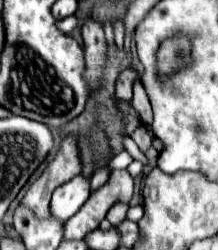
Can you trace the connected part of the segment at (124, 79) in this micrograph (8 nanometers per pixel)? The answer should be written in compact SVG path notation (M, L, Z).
M128 68L128 70L124 70L124 72L120 74L120 78L118 78L118 82L116 82L116 96L118 96L122 102L132 100L132 82L134 82L136 76L138 76L138 74L136 74L134 68Z

